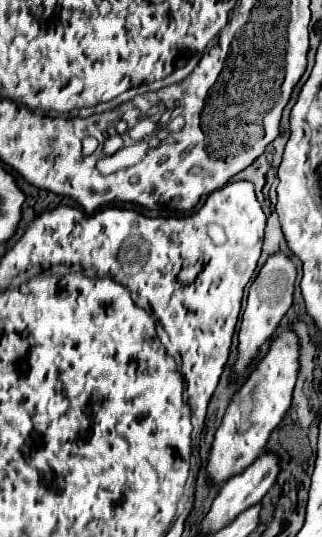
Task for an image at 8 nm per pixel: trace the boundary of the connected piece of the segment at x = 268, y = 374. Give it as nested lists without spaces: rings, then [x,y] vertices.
[[[283,328],[271,342],[269,352],[253,364],[253,370],[233,394],[223,422],[217,428],[207,464],[207,472],[213,482],[223,484],[231,476],[243,472],[263,452],[271,432],[277,428],[277,424],[281,424],[291,406],[293,388],[299,372],[299,354],[301,344],[297,340],[297,334],[291,328]]]

